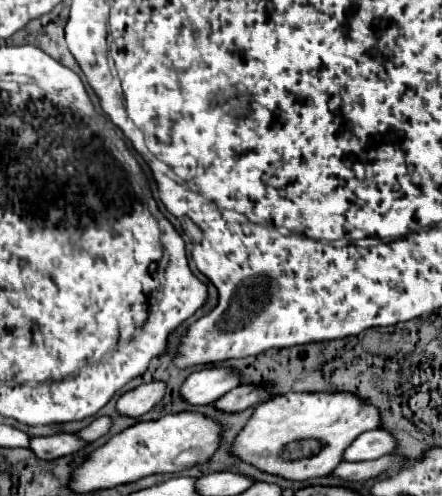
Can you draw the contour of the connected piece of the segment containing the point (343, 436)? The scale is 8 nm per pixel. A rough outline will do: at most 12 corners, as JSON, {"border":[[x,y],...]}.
{"border":[[287,392],[231,452],[269,474],[331,474],[379,408],[353,392]]}

